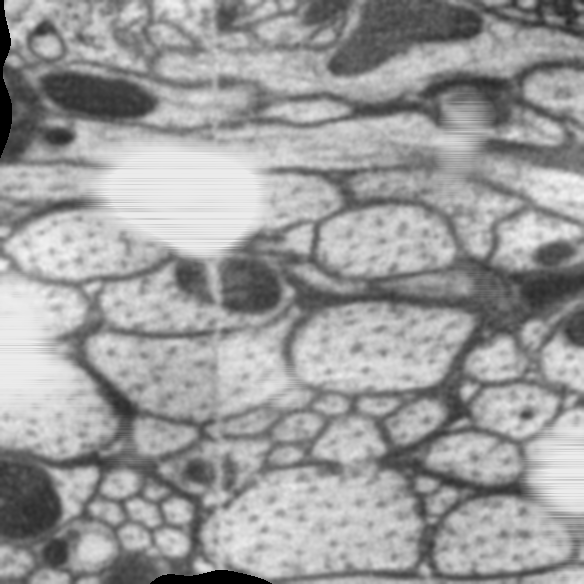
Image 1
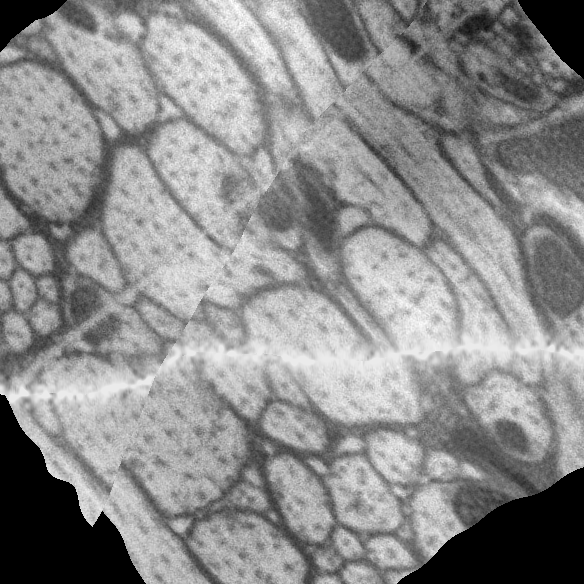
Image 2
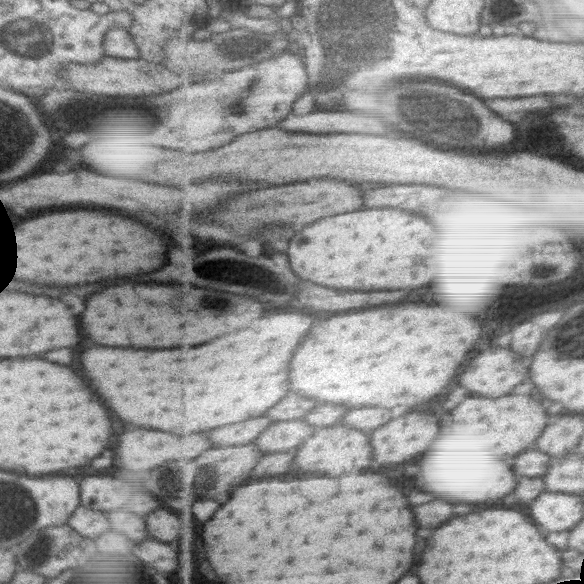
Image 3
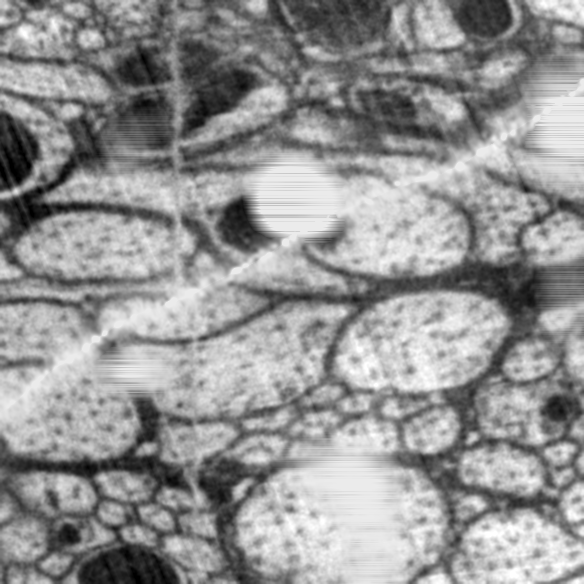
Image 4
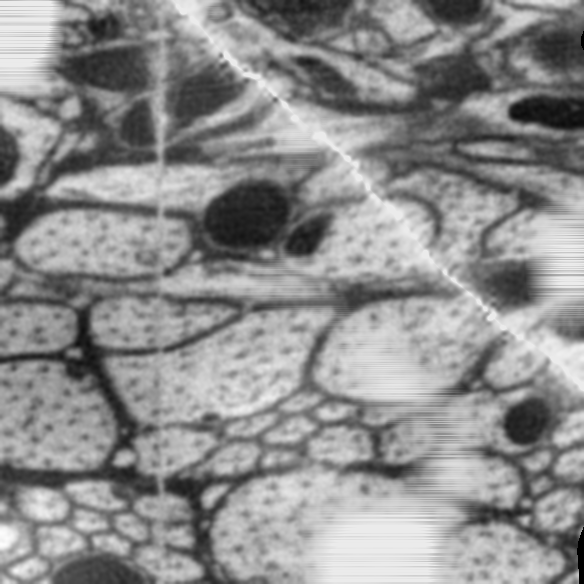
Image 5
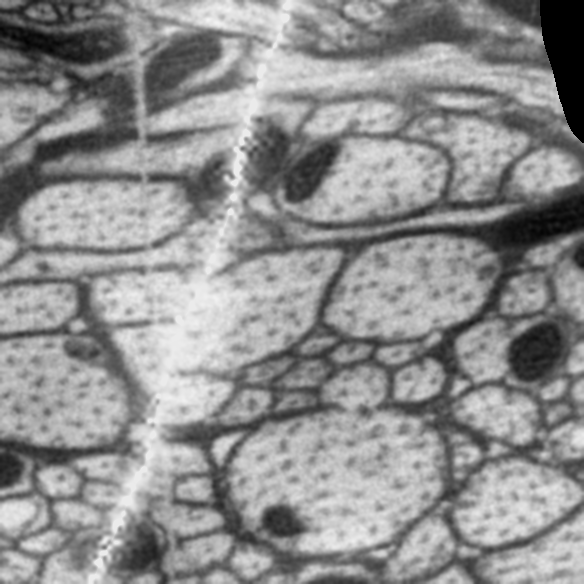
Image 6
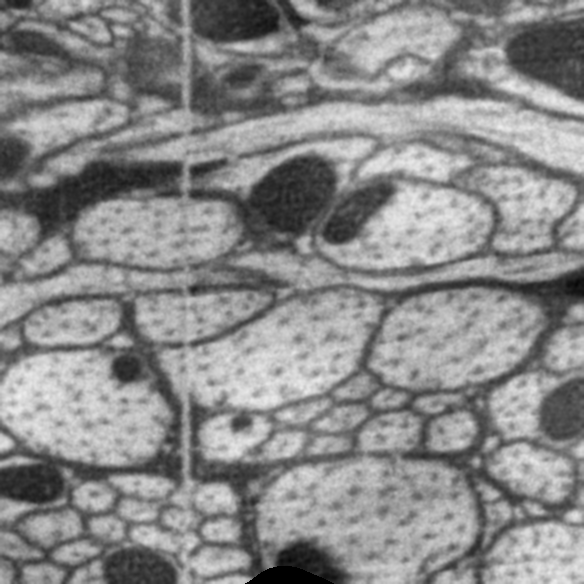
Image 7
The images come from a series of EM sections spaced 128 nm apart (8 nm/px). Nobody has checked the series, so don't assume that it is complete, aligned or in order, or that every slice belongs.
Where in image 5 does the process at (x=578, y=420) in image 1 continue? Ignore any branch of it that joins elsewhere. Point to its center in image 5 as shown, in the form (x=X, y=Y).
(x=577, y=428)

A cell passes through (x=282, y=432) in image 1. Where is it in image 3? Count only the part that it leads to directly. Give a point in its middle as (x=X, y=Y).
(x=285, y=437)

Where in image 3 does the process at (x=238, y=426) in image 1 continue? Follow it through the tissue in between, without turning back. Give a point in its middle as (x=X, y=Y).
(x=236, y=435)

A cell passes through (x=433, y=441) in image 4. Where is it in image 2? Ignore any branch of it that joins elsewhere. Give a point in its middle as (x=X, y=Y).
(x=305, y=435)

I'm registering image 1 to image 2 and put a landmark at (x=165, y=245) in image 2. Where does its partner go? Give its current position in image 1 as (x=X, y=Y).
(x=203, y=370)

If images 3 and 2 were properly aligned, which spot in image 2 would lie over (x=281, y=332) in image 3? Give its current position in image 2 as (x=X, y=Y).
(x=290, y=275)

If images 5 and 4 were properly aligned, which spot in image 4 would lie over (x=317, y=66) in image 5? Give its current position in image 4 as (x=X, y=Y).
(x=343, y=75)

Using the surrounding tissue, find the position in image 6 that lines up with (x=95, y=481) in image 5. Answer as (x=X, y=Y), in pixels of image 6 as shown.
(x=96, y=456)

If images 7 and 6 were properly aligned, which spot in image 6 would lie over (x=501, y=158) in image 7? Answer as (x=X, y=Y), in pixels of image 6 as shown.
(x=462, y=101)

